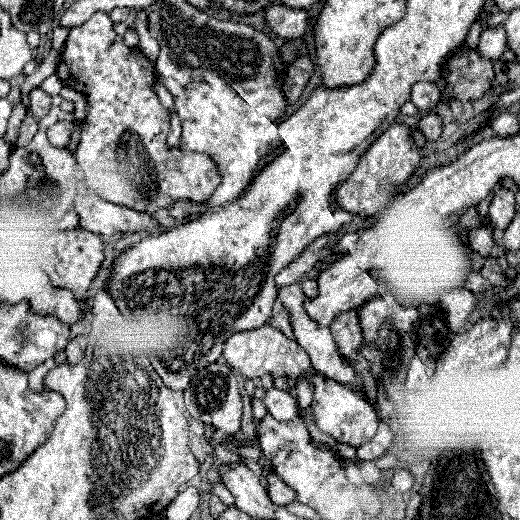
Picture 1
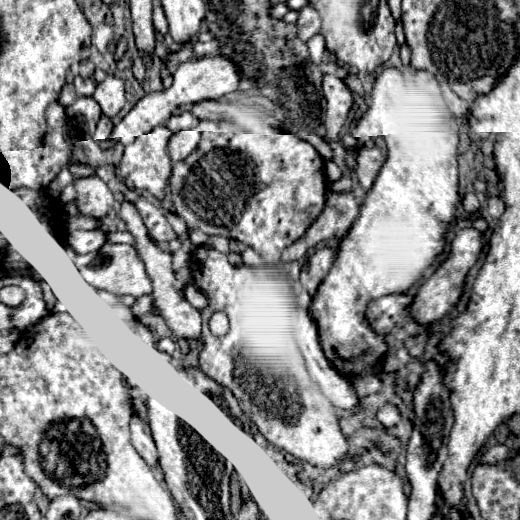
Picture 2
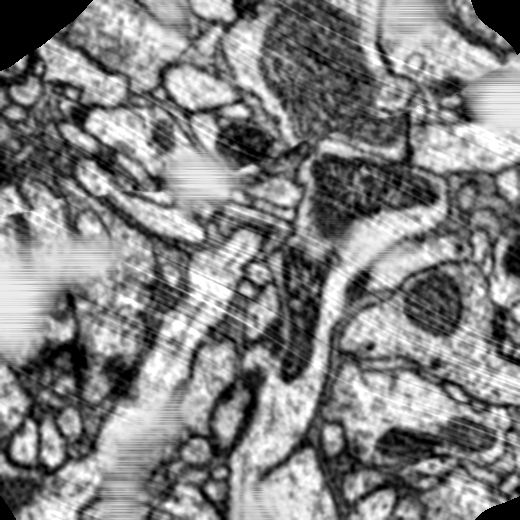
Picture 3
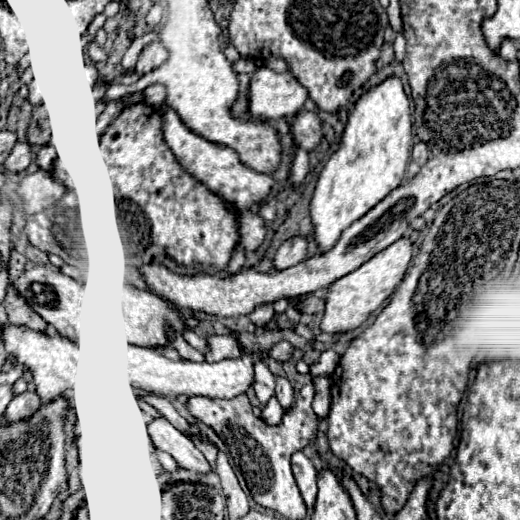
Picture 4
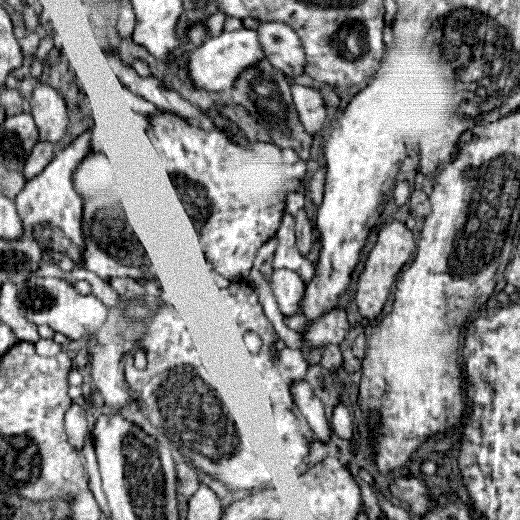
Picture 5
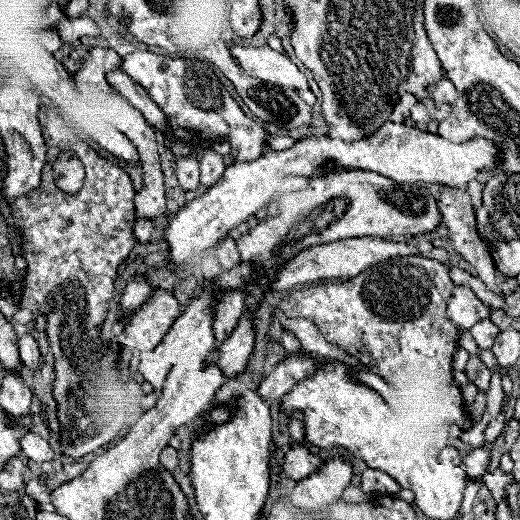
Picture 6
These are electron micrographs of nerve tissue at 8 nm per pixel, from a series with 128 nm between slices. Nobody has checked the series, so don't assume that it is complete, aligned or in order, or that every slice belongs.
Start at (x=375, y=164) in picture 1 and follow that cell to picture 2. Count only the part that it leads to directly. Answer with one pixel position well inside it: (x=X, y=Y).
(x=440, y=294)

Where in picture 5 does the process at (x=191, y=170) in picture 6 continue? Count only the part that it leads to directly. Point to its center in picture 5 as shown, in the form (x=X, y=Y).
(x=335, y=328)

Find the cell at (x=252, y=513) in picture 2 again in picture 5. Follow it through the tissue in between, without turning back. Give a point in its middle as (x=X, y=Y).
(x=188, y=478)

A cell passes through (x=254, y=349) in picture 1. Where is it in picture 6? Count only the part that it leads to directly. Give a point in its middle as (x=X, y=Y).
(x=297, y=183)

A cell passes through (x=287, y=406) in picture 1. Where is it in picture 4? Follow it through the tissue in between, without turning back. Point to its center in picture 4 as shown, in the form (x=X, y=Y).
(x=265, y=385)

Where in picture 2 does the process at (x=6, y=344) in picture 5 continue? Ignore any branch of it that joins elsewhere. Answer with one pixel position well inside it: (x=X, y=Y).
(x=8, y=319)

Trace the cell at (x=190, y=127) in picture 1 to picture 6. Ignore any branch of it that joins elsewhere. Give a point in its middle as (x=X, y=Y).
(x=350, y=419)

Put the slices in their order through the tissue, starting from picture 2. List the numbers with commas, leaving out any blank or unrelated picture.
2, 5, 4, 6, 3, 1

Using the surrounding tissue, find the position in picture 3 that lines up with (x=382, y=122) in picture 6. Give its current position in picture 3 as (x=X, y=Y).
(x=395, y=124)

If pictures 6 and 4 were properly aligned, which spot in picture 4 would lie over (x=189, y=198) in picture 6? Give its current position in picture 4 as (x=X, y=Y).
(x=285, y=384)

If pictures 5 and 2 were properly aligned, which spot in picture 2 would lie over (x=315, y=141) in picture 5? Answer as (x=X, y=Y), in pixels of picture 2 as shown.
(x=334, y=127)

